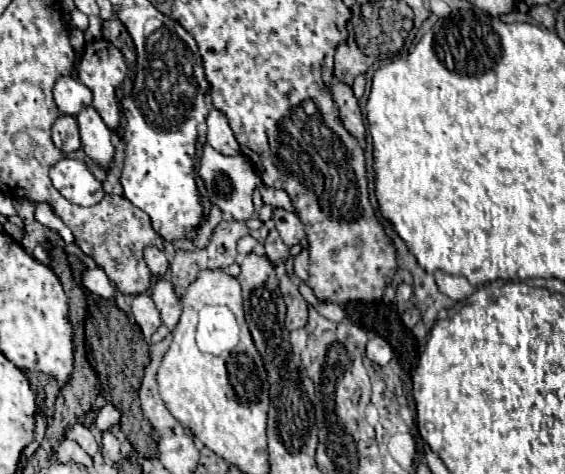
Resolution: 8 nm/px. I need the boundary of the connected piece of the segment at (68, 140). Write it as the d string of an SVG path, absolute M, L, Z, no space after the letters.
M61 115L55 123L53 123L53 143L57 149L61 149L63 153L73 153L81 147L79 141L79 127L75 117L69 115Z

